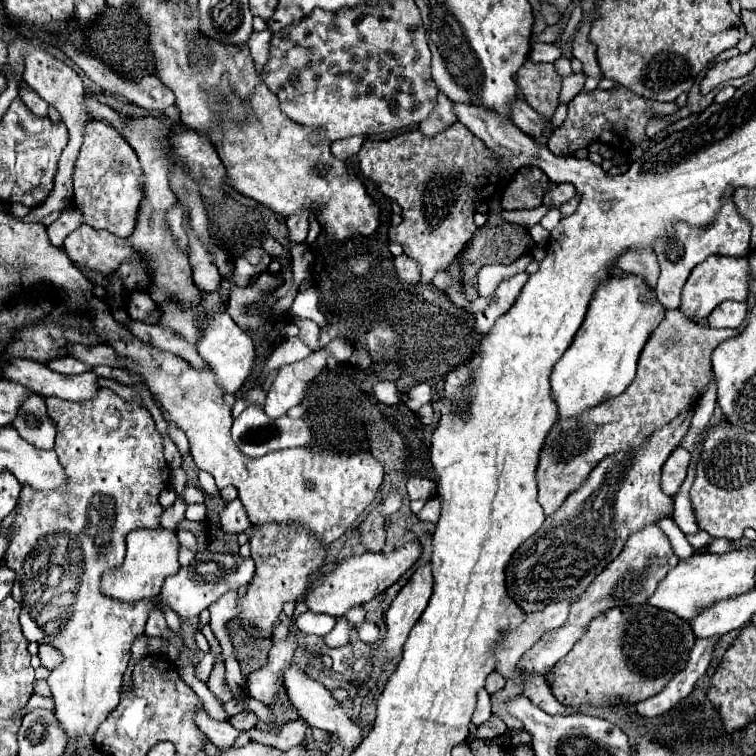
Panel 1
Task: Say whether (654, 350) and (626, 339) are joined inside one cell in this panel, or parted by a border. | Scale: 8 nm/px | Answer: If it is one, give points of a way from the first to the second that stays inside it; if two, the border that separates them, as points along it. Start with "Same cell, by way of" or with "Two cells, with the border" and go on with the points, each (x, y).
Two cells, with the border (631, 384), (636, 377), (637, 363), (642, 350), (650, 339), (650, 334), (652, 334), (654, 328), (657, 328), (658, 324), (662, 321), (664, 312)

